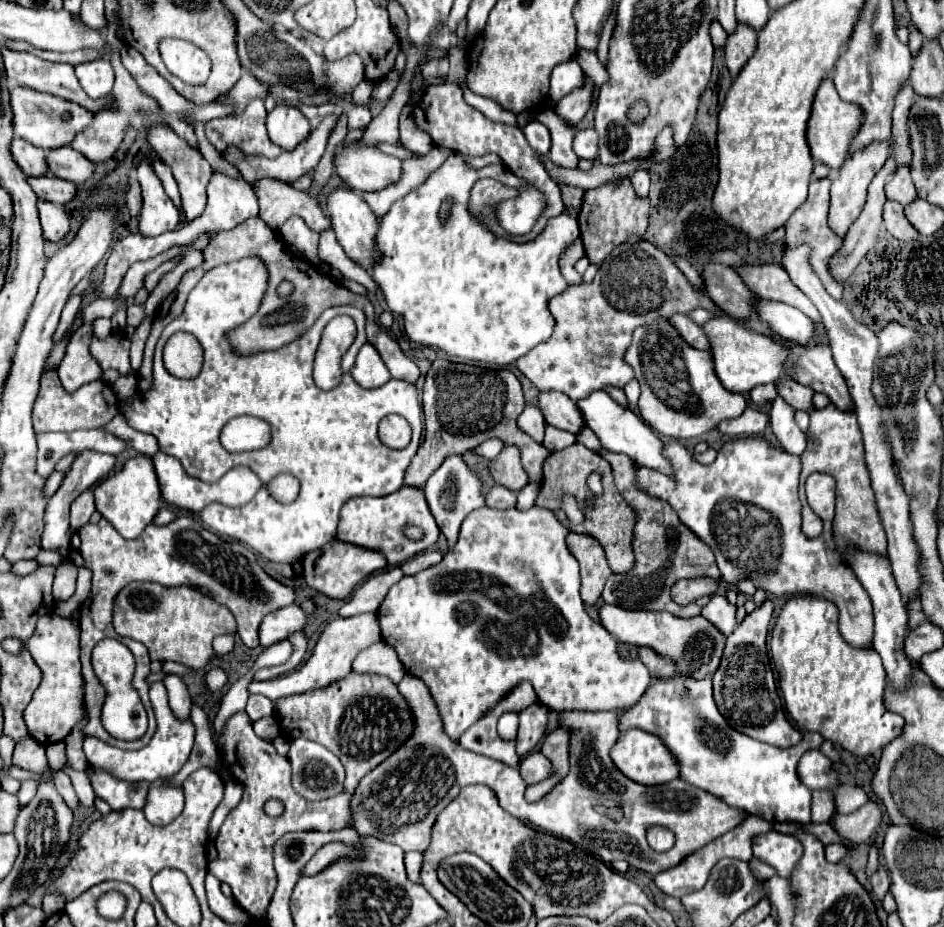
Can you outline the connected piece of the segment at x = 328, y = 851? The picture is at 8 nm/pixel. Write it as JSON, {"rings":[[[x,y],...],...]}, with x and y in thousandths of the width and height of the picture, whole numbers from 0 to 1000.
{"rings":[[[349,908],[344,913],[340,913],[340,917],[323,932],[321,936],[321,945],[332,945],[336,941],[340,941],[340,936],[344,936],[344,932],[357,928],[357,923],[370,923],[370,915],[361,908]]]}

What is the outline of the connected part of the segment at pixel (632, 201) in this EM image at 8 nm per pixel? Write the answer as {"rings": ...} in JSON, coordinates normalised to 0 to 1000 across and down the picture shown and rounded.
{"rings":[[[658,192],[651,198],[641,196],[637,203],[626,203],[620,207],[611,237],[613,237],[613,248],[615,248],[622,278],[624,278],[624,283],[630,283],[630,285],[624,285],[624,289],[618,296],[620,302],[626,302],[635,291],[632,285],[637,285],[639,278],[654,263],[658,263],[666,257],[675,259],[683,252],[685,237],[688,237],[688,214],[677,214],[671,198],[664,192],[662,194]]]}

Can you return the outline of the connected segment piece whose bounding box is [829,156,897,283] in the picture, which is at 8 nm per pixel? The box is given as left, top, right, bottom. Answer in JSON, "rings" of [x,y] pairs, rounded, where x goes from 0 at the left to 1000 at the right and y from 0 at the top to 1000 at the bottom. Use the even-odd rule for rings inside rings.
{"rings":[[[946,168],[940,170],[940,175],[935,177],[935,181],[927,188],[925,196],[921,198],[921,205],[918,205],[918,220],[912,229],[912,233],[908,235],[908,242],[904,242],[904,246],[897,250],[894,257],[893,265],[879,280],[879,293],[887,302],[890,304],[895,304],[898,299],[905,293],[906,288],[908,288],[916,276],[916,274],[925,268],[929,257],[931,257],[931,250],[933,250],[933,242],[935,242],[935,235],[933,235],[933,229],[935,229],[935,220],[938,220],[938,207],[935,207],[935,201],[938,196],[942,194],[942,190],[948,186],[950,181],[950,175]]]}

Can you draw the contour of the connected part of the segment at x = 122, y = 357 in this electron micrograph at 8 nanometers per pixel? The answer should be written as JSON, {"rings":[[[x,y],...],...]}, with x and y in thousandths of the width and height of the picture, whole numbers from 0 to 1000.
{"rings":[[[118,358],[111,367],[99,362],[96,367],[96,384],[105,391],[107,399],[124,399],[126,403],[135,403],[137,397],[137,365],[132,358]]]}

